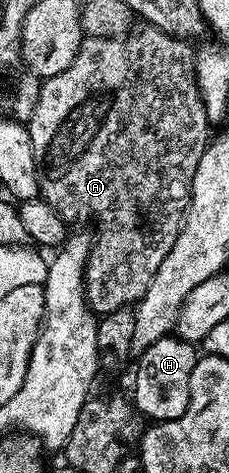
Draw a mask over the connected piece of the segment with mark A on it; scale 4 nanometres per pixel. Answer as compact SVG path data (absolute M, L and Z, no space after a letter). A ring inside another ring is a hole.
M142 26L139 32L131 30L125 36L117 38L87 39L68 70L55 76L47 76L41 81L42 89L38 95L36 110L32 110L28 121L32 150L38 163L38 191L41 199L47 200L67 222L73 222L77 216L94 216L98 236L96 232L86 263L86 298L90 302L98 300L99 313L105 314L123 307L124 302L141 300L148 290L148 282L152 282L156 270L160 270L160 262L168 258L168 250L172 250L182 229L186 209L190 206L190 191L196 166L200 166L200 158L206 153L207 143L212 136L212 125L205 116L205 103L197 86L195 53L196 48L191 41L182 40L179 36L169 36L159 28Z

